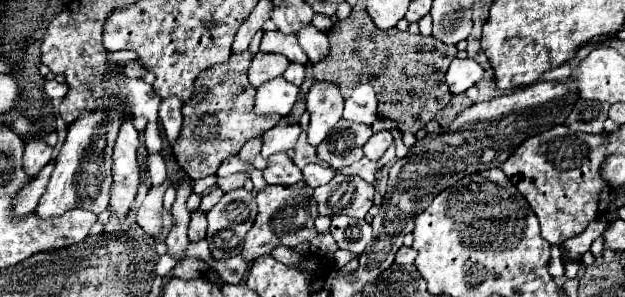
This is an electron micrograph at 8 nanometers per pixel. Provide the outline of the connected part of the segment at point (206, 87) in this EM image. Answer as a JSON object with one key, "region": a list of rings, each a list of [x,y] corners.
{"region":[[[243,52],[231,56],[223,64],[203,70],[203,74],[199,74],[195,80],[191,100],[181,108],[183,130],[177,144],[173,146],[173,152],[179,166],[193,180],[215,174],[225,158],[235,156],[247,140],[265,134],[281,120],[281,116],[259,116],[253,112],[253,86],[247,80],[251,58],[253,56],[249,52]]]}

